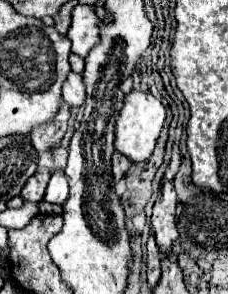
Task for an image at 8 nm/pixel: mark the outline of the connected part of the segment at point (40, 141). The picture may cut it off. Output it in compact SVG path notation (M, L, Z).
M61 103L61 113L57 113L57 119L53 119L53 123L47 123L45 127L37 127L37 131L33 131L31 145L37 151L37 155L59 147L59 143L67 131L67 119L69 119L69 107L65 103Z

